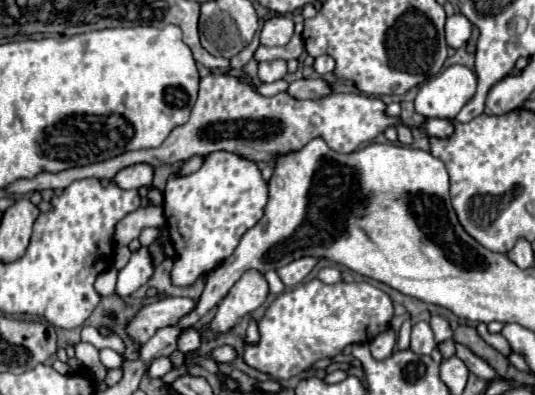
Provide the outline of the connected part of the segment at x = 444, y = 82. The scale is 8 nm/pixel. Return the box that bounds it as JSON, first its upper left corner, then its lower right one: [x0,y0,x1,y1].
[416,64,476,118]

